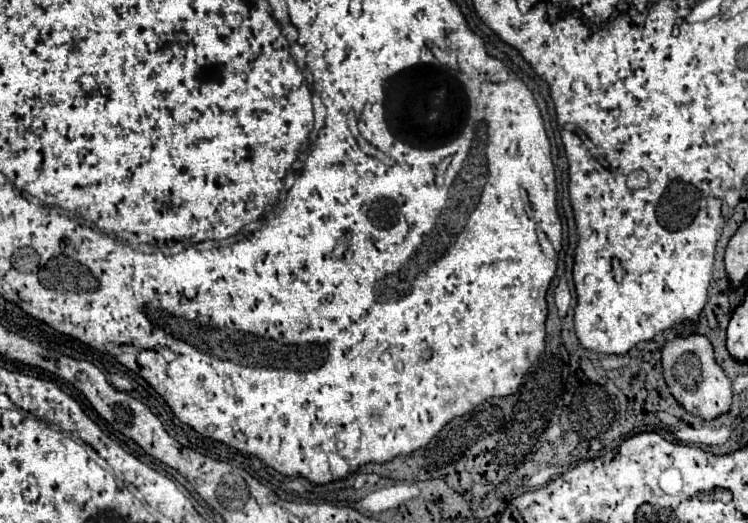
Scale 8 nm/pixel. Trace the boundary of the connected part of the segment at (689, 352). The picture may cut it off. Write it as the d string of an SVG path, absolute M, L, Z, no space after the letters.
M688 334L688 336L676 336L674 340L666 342L662 348L662 368L664 368L664 380L672 396L690 414L700 416L704 420L712 420L730 410L732 384L726 378L724 370L716 364L712 342L706 336Z

